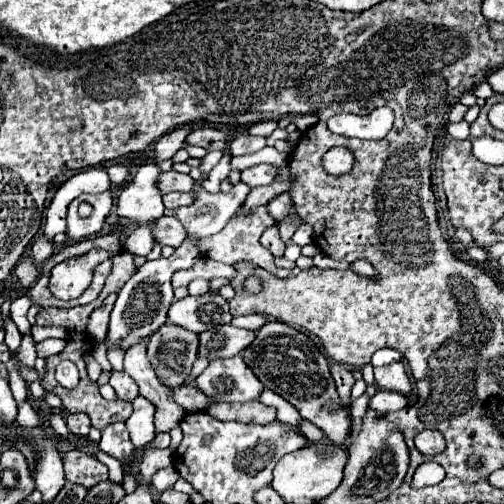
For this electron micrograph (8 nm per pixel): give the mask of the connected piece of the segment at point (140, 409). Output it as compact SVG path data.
M142 396L132 400L132 406L134 406L134 412L126 420L126 426L128 426L128 432L130 432L132 444L136 448L140 448L140 446L146 446L156 434L156 430L154 430L154 412L156 410Z

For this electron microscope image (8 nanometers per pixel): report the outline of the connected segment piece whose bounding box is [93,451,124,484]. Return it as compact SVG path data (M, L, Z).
M102 451L94 453L93 456L108 466L109 480L117 484L122 484L124 473L121 468L121 463L118 460L111 458L111 456L108 456Z

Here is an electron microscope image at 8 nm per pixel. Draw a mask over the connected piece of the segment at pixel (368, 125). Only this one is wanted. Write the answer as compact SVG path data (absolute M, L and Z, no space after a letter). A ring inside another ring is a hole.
M386 106L374 108L368 116L338 114L328 120L328 128L334 134L342 134L342 136L356 136L362 140L380 140L390 130L390 108ZM386 116L388 116L388 128L386 128Z

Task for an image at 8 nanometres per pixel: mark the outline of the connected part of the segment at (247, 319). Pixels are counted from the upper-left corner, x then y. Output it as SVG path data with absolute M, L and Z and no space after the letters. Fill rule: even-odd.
M250 314L232 318L232 326L248 330L259 330L266 323L266 318L261 314Z

